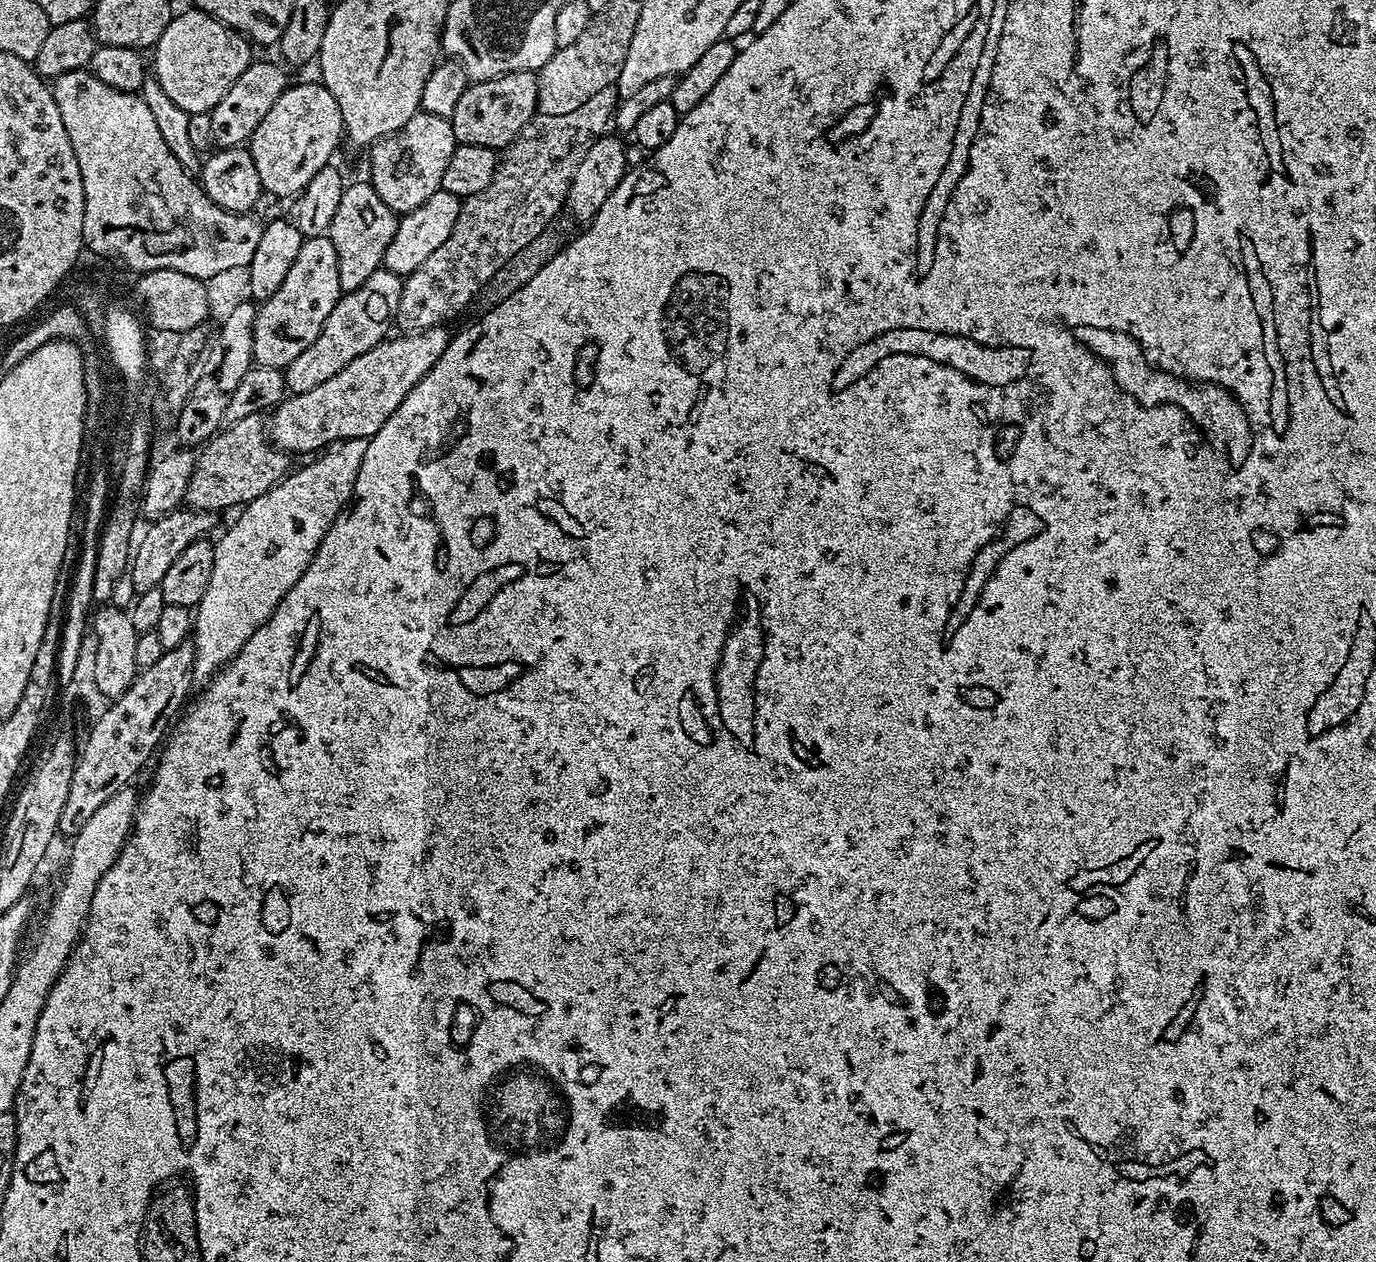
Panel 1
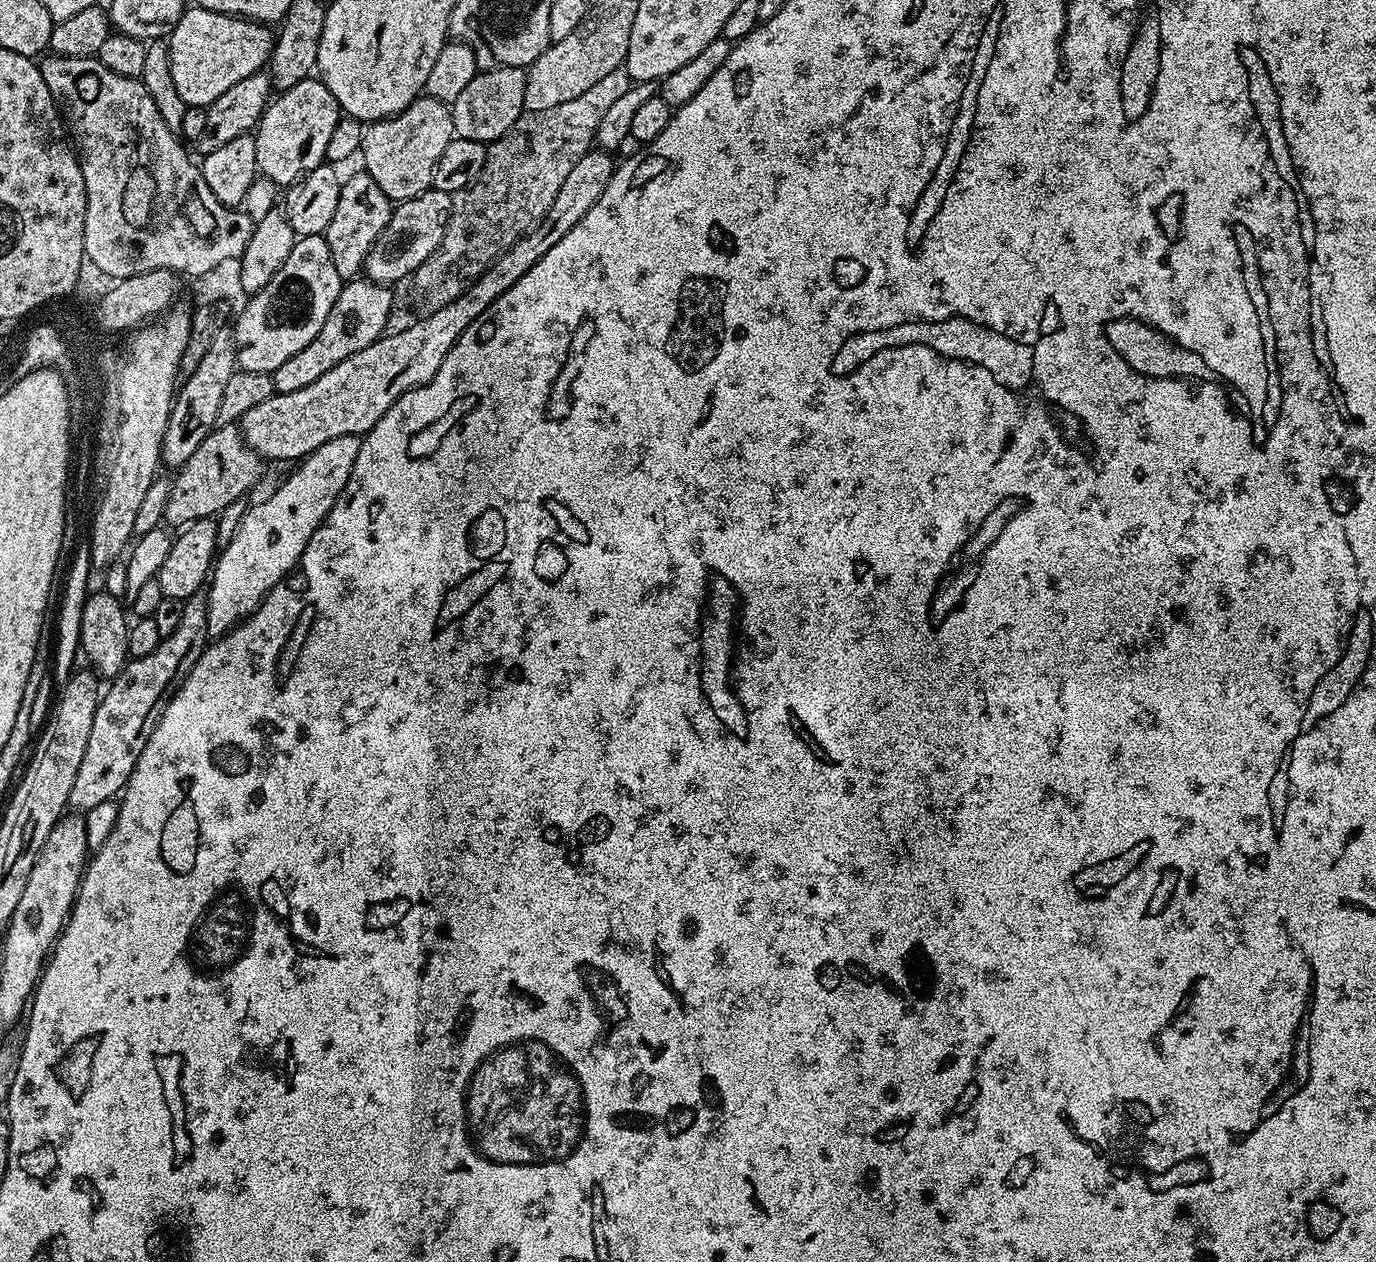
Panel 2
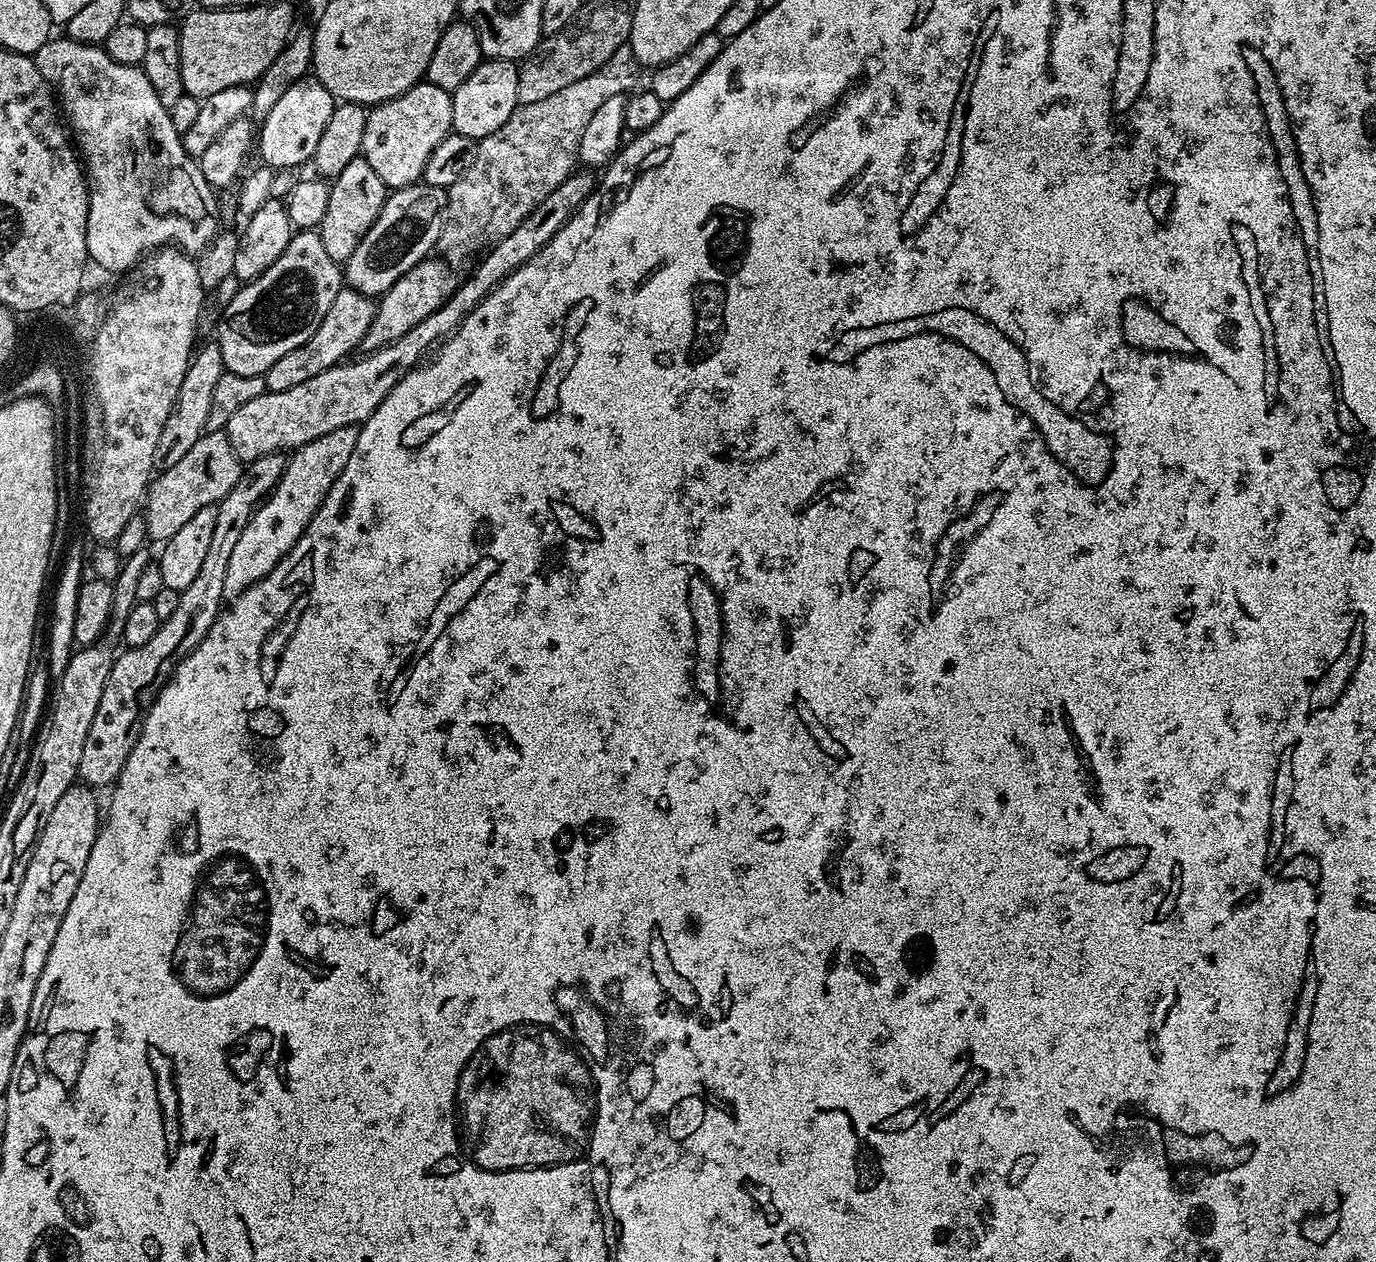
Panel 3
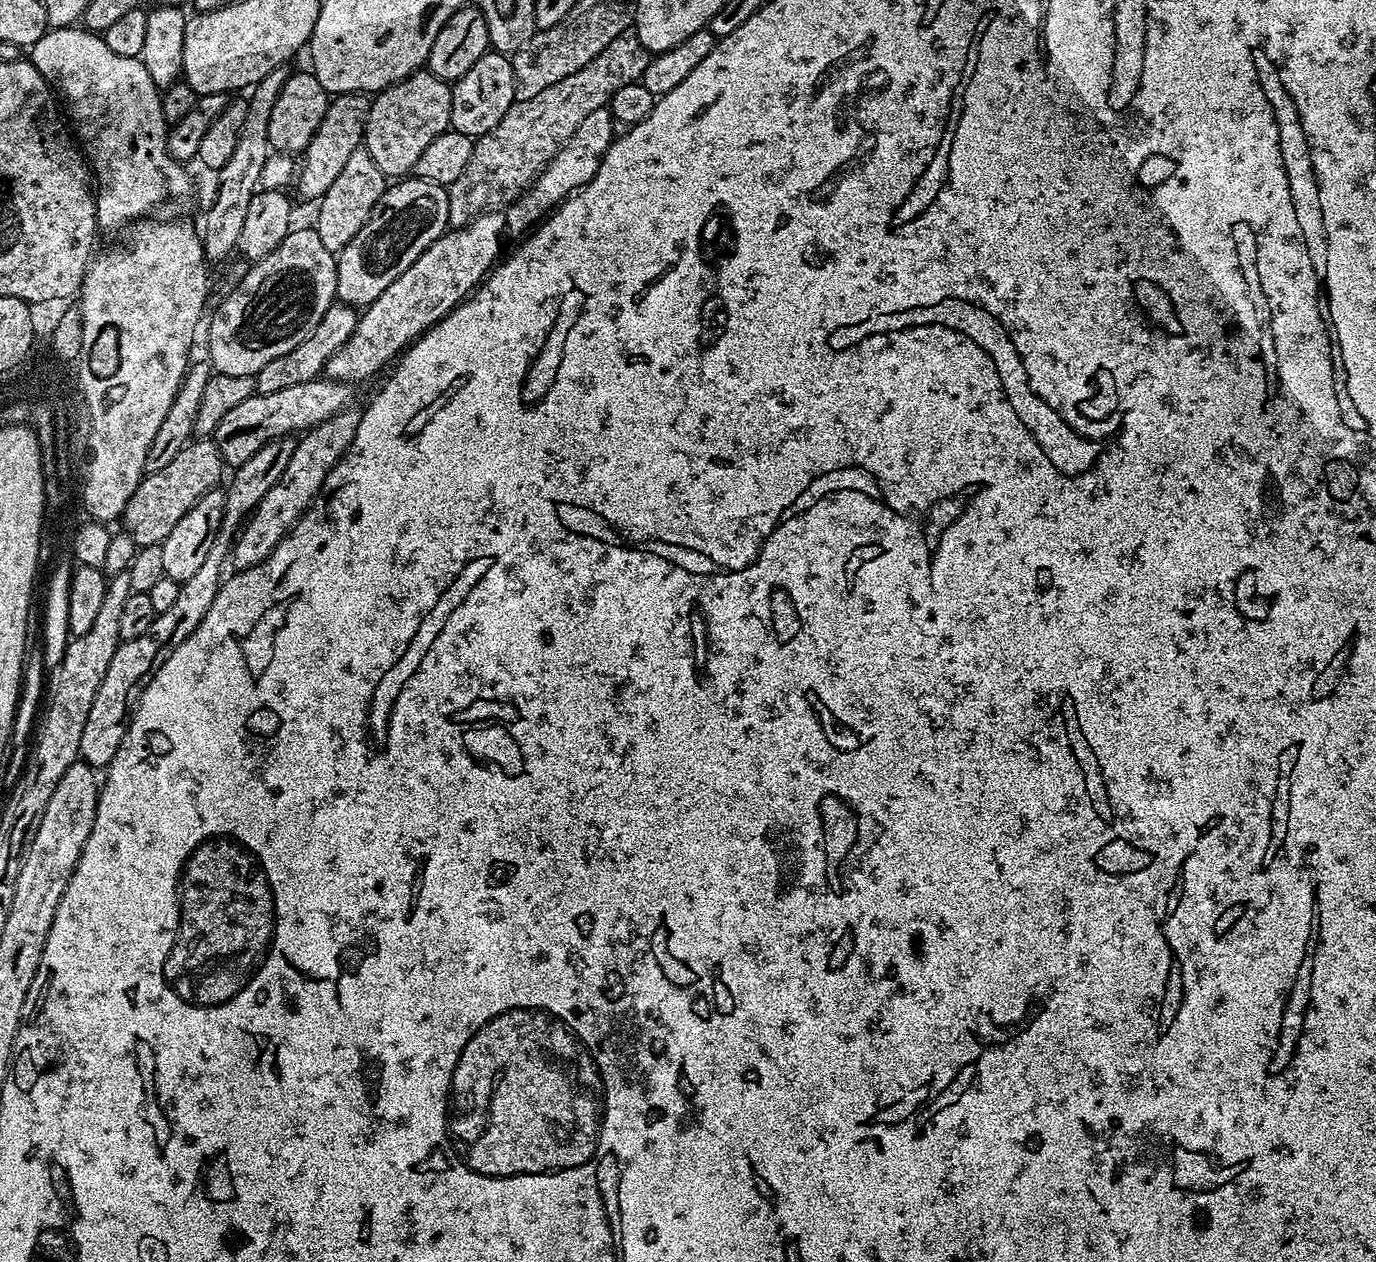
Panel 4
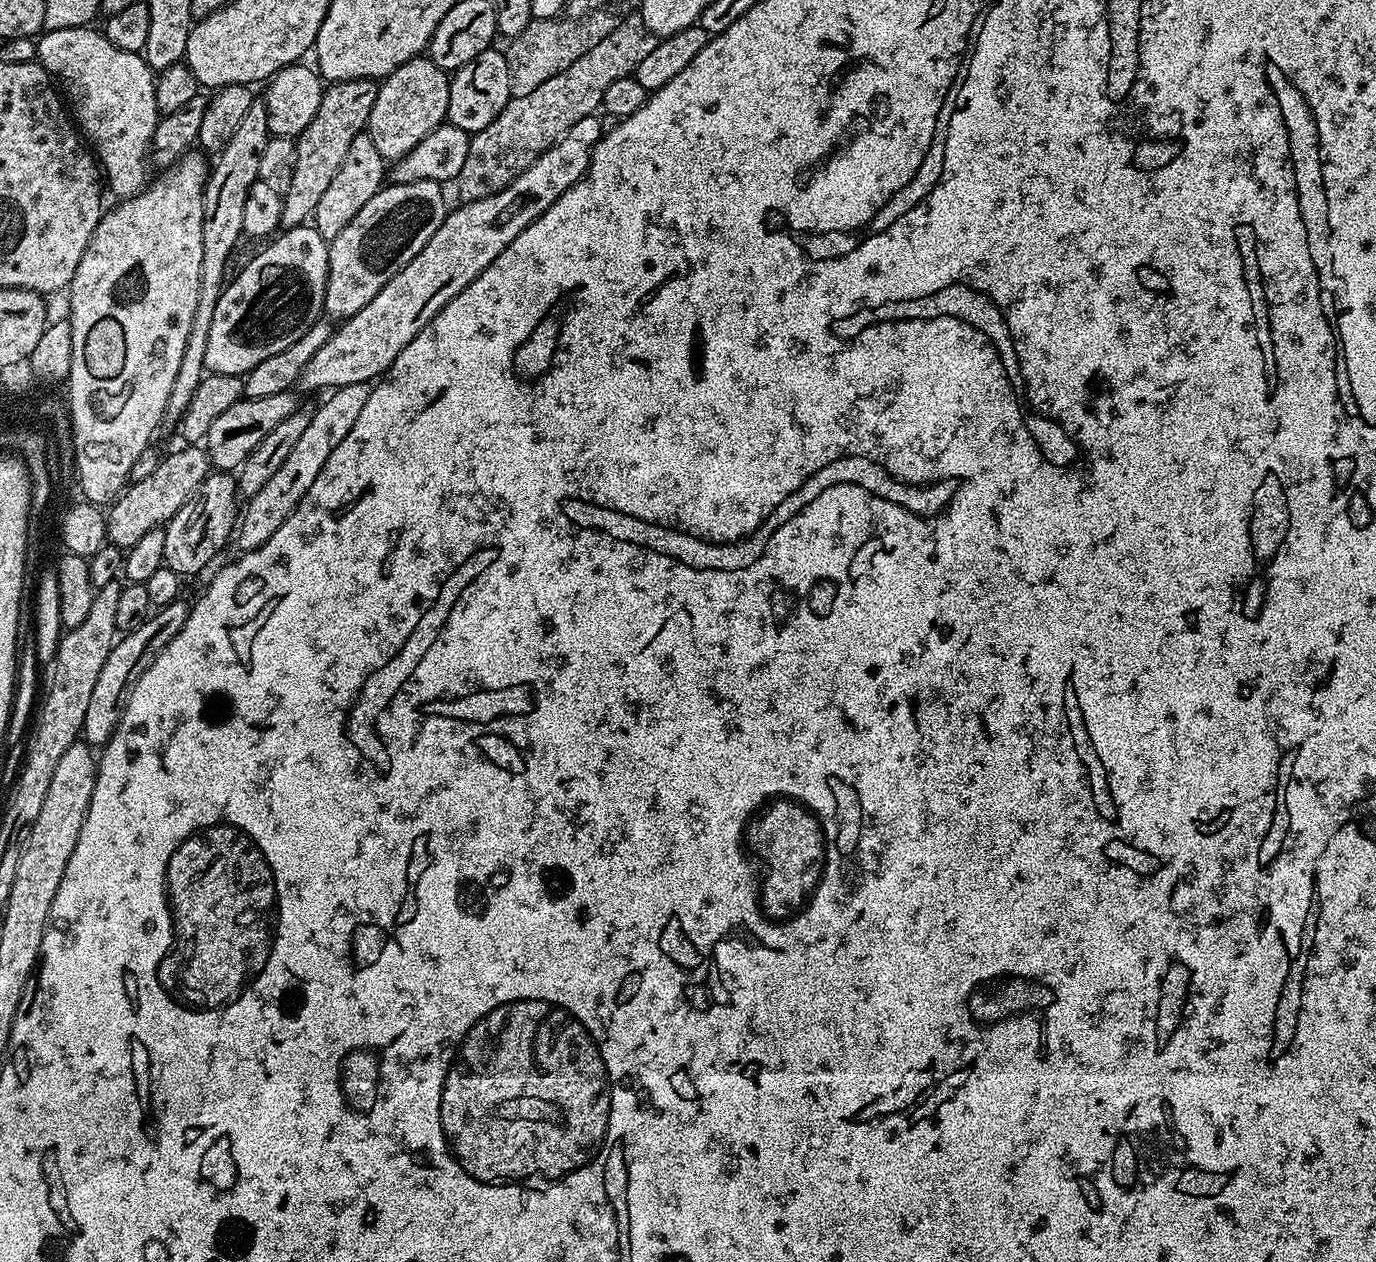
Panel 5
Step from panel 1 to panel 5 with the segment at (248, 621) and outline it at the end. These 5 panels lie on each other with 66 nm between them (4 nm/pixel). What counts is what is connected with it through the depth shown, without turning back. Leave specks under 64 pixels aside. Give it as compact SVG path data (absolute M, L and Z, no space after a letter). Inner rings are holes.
M363 384L342 386L329 395L332 397L320 409L317 407L313 411L310 426L306 426L302 433L304 448L300 448L300 452L292 456L292 464L282 462L282 466L274 470L274 474L258 490L258 494L247 497L245 504L248 505L245 508L243 505L242 515L238 520L238 535L234 540L241 553L261 548L270 538L270 534L274 534L274 530L278 530L278 526L286 522L286 518L296 509L306 490L310 490L314 478L318 478L322 466L326 466L326 458L334 454L334 446L338 446L338 442L342 442L342 438L350 434L354 422L358 422L358 414L362 414L362 406L366 406L369 391L369 387Z

